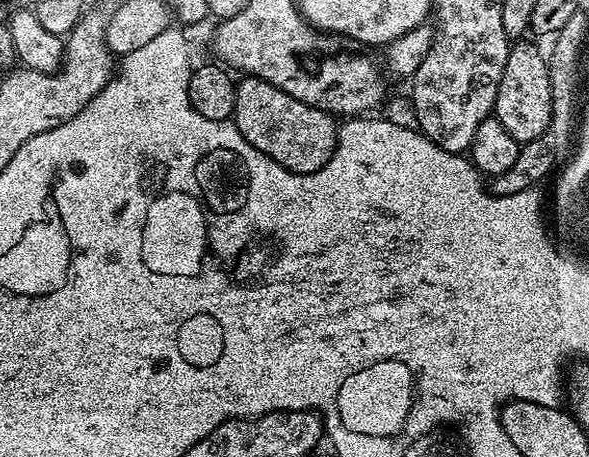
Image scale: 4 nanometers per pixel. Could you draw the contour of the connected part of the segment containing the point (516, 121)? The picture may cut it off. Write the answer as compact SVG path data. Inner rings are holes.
M521 38L510 47L507 66L503 66L503 78L493 107L495 119L503 122L507 134L524 146L539 138L549 128L553 117L553 91L549 77L549 62L544 51L540 52L529 38Z

